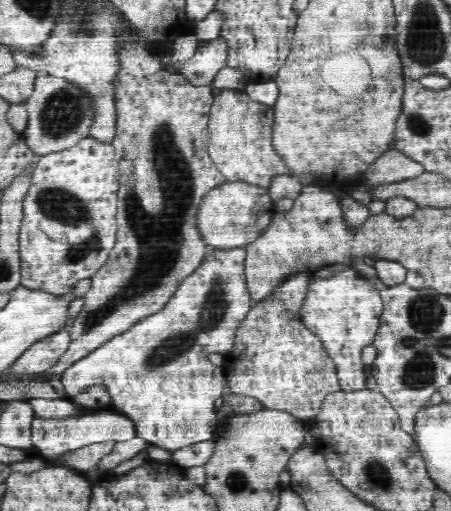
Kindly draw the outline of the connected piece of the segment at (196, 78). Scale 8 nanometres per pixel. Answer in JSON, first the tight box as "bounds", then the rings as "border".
{"bounds":[181,40,226,86],"border":[[[217,40],[208,41],[204,47],[193,51],[183,62],[181,70],[193,86],[211,85],[216,74],[225,66],[226,44]]]}

